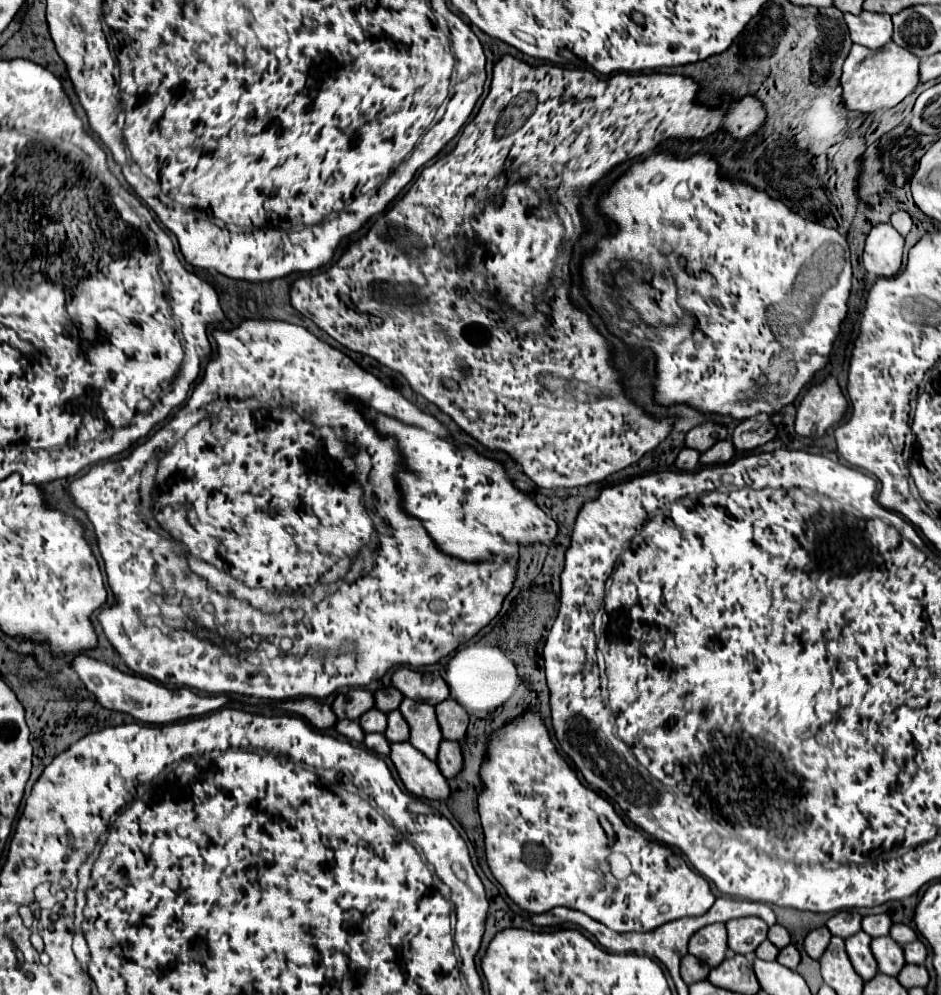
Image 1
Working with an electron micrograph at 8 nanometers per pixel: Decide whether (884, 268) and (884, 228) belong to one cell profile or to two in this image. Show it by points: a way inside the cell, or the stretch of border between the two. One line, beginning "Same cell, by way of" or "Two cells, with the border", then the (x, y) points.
Same cell, by way of (875, 248)

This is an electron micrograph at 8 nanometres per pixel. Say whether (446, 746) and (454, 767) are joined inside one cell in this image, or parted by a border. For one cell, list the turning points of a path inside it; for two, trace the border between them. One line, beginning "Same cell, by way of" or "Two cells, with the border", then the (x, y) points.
Same cell, by way of (455, 766)

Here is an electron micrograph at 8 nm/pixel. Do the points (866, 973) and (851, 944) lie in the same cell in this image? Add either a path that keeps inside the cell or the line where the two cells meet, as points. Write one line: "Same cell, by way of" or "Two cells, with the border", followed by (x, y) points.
Same cell, by way of (857, 961)

